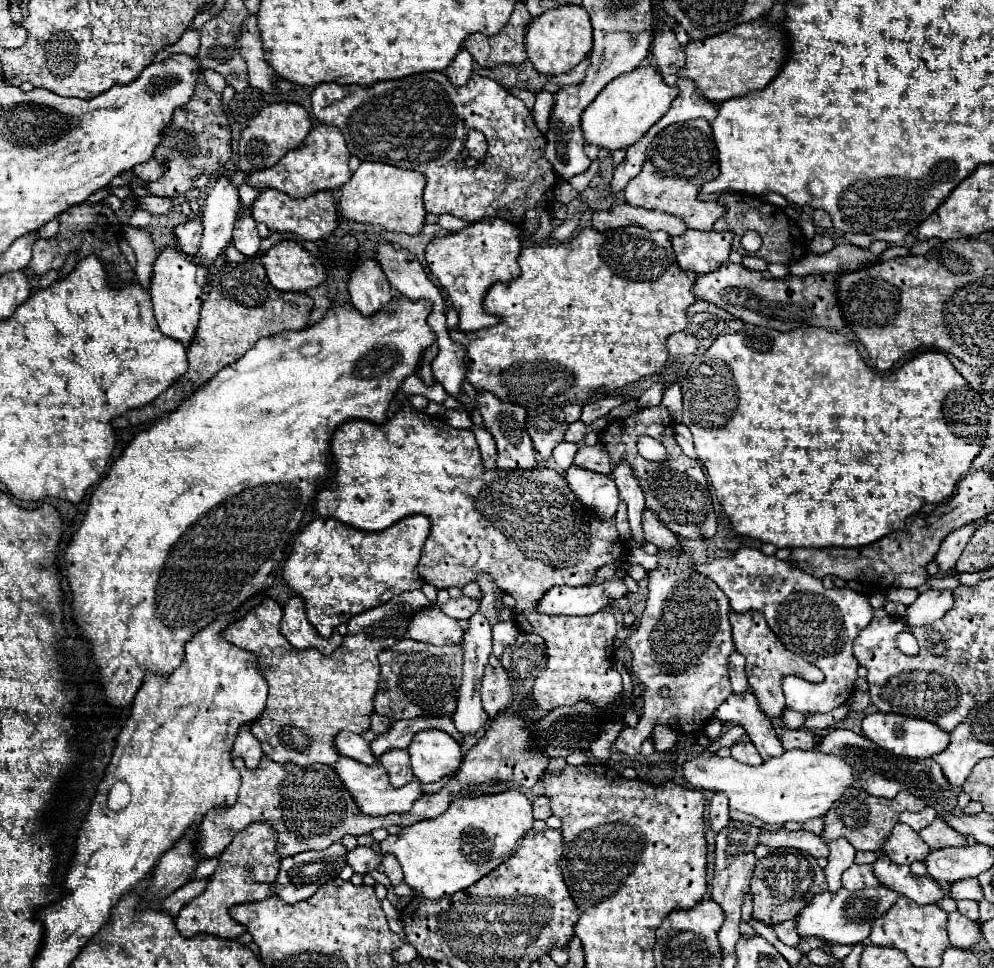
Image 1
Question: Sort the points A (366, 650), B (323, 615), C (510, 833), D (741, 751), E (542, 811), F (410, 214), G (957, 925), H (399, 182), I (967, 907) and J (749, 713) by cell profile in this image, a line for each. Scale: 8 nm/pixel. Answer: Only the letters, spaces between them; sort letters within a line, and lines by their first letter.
A
B
C
D
E
F H
G
I
J

